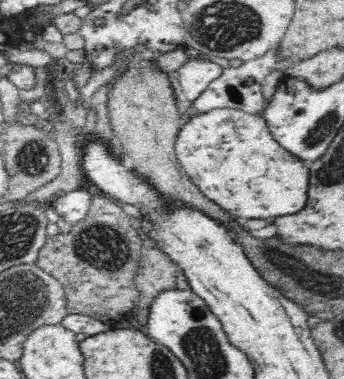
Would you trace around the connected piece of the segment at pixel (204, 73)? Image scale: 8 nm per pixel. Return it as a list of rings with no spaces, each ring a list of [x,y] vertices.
[[[186,47],[185,51],[188,57],[191,56],[191,60],[188,59],[176,71],[175,76],[179,80],[186,99],[193,102],[208,87],[211,81],[222,75],[222,67],[217,63],[210,62],[210,60],[197,57],[197,51],[190,47]]]

